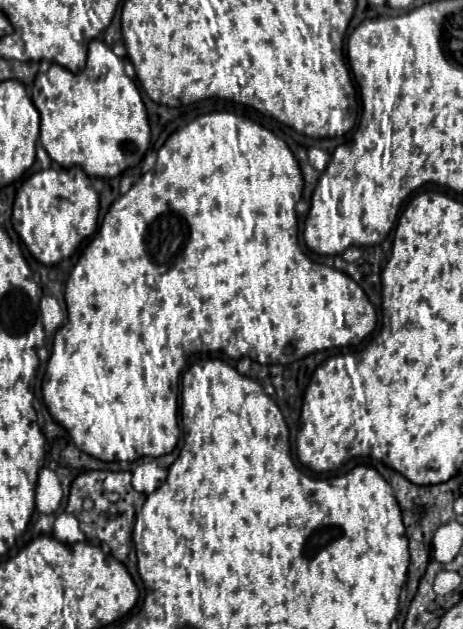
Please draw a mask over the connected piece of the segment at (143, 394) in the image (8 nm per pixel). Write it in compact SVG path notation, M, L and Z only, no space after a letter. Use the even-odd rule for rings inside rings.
M210 112L172 132L164 146L158 150L156 166L148 174L144 174L126 194L114 200L102 220L102 226L80 252L78 262L74 264L65 283L64 298L68 318L55 333L52 354L42 382L42 396L48 412L59 425L70 432L74 444L80 450L108 462L136 462L142 456L158 458L172 452L178 444L180 434L178 382L184 366L188 364L188 358L196 352L224 352L234 360L250 356L260 364L290 364L318 350L356 346L376 328L376 310L364 290L344 272L332 266L310 262L300 248L295 205L302 196L302 186L304 180L298 162L294 160L282 138L278 138L264 126L232 112Z

